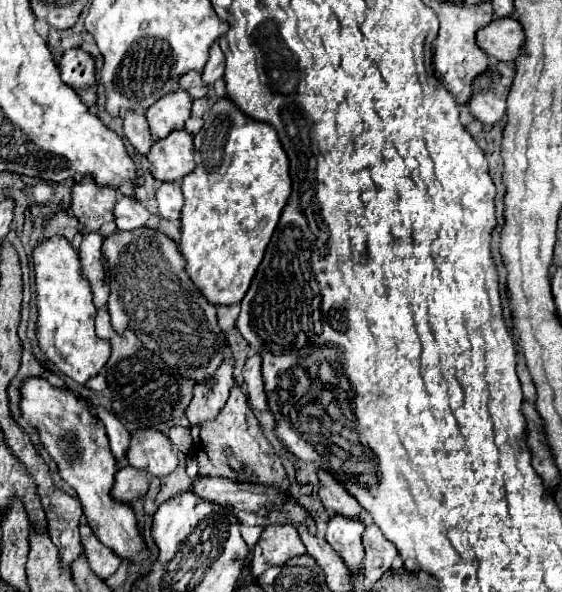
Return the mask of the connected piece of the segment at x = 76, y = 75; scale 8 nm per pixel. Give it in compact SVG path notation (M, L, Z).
M70 48L60 56L58 62L64 84L74 88L80 100L90 106L96 102L96 70L94 58L82 48Z

